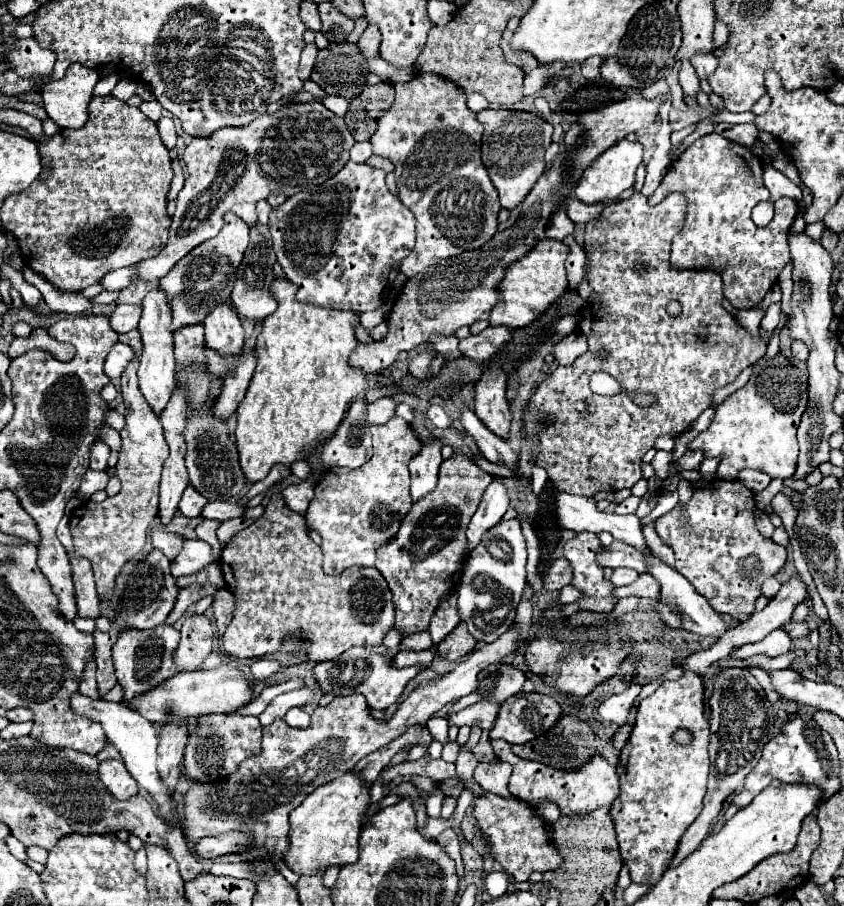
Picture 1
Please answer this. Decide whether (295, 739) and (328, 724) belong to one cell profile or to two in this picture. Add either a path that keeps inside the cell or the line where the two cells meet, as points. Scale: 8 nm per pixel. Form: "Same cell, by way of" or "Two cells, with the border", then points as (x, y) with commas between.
Same cell, by way of (312, 735)

